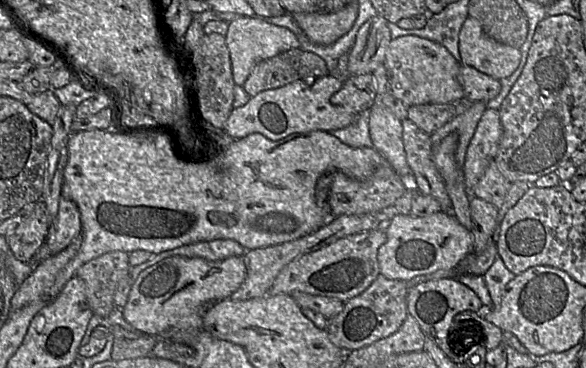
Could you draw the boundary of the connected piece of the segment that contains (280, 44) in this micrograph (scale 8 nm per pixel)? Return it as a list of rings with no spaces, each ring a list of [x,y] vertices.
[[[240,16],[228,22],[225,39],[230,53],[233,80],[239,86],[244,84],[252,68],[260,61],[290,49],[300,48],[300,43],[292,31],[266,22],[262,17]]]

